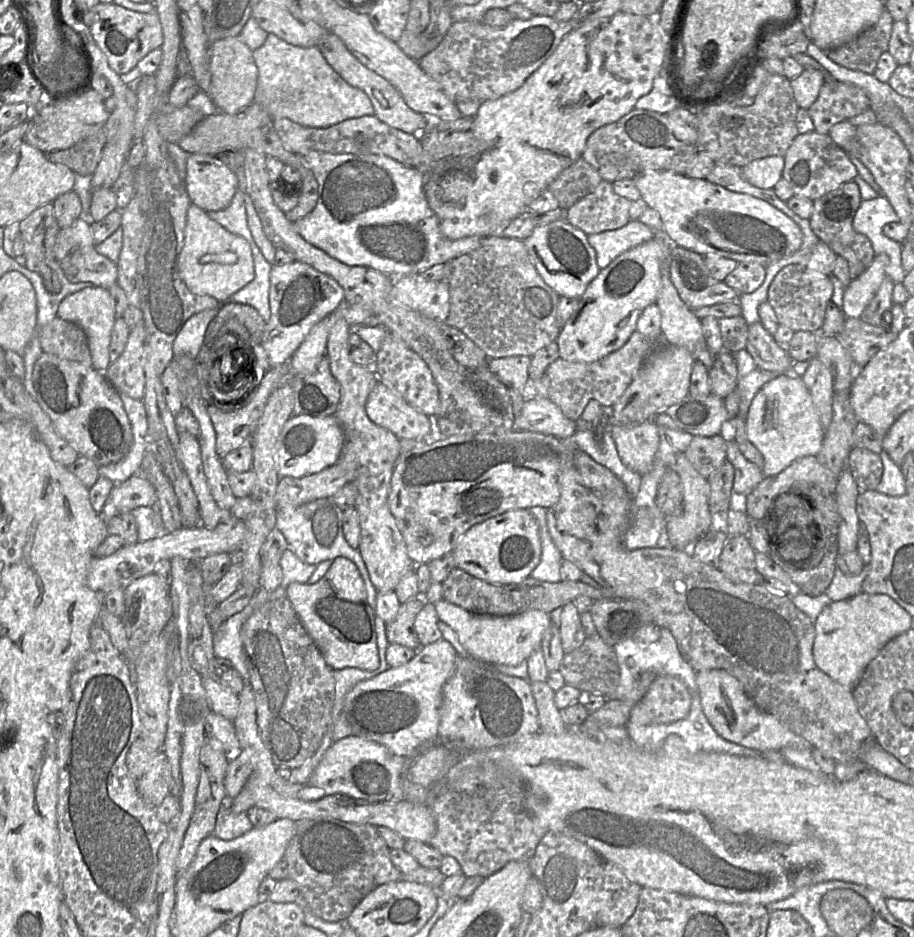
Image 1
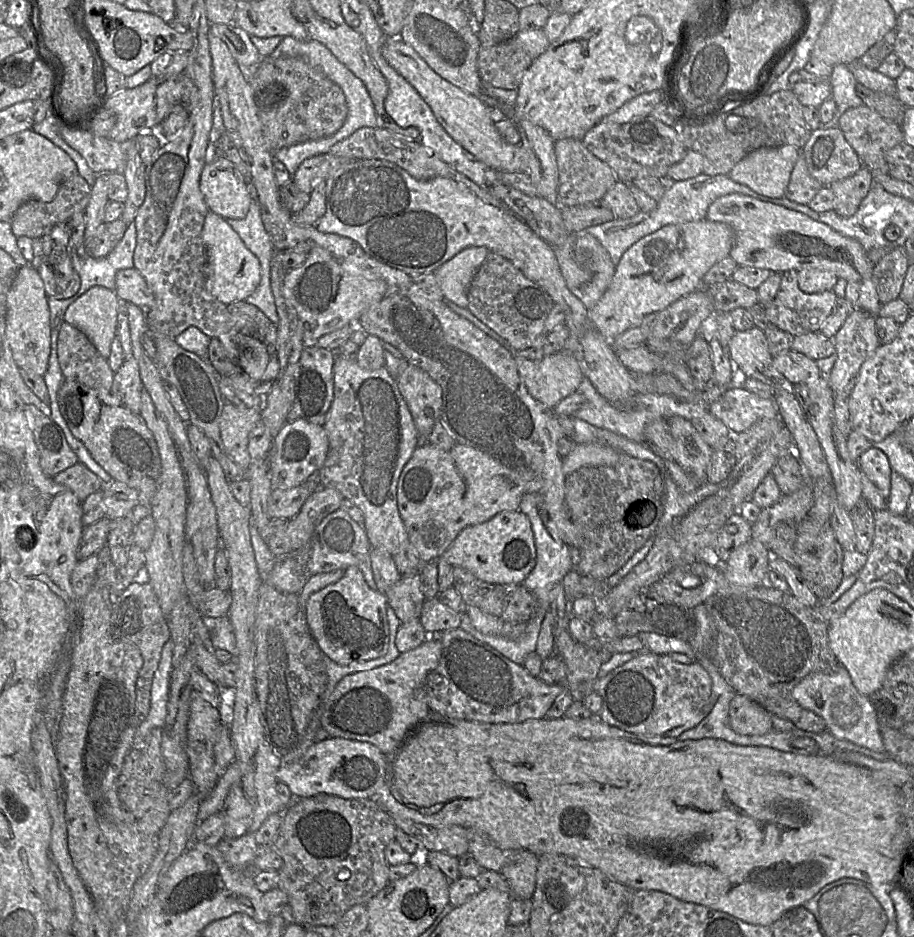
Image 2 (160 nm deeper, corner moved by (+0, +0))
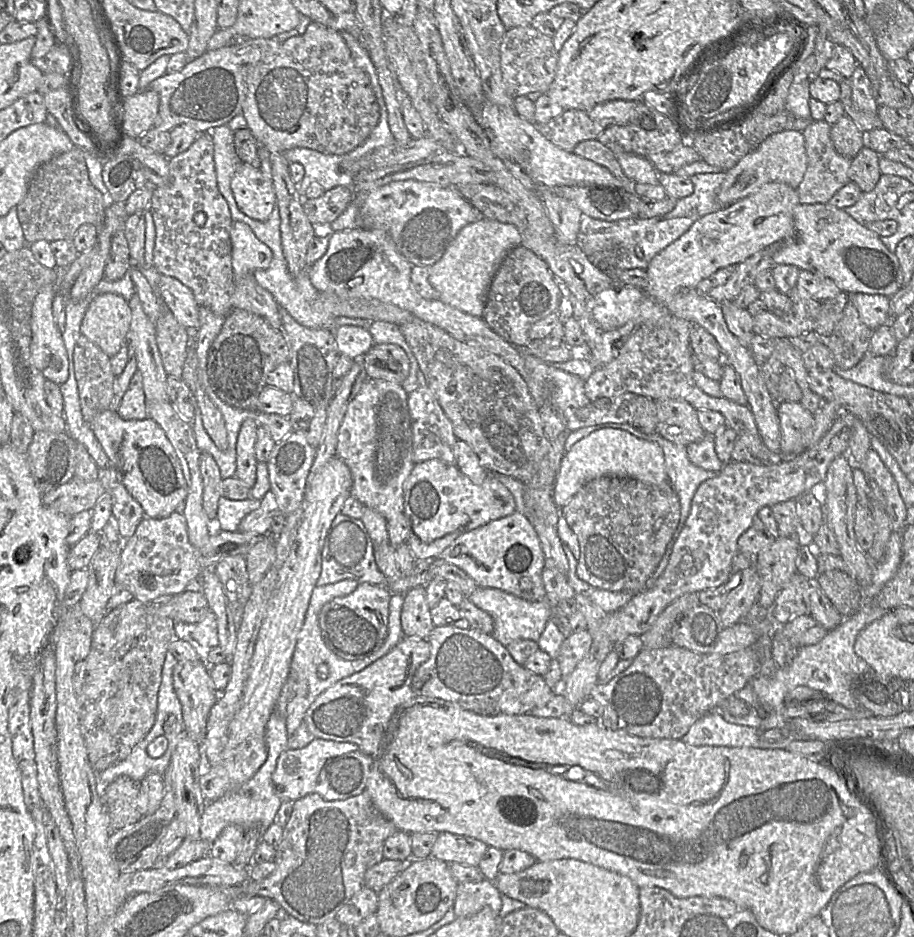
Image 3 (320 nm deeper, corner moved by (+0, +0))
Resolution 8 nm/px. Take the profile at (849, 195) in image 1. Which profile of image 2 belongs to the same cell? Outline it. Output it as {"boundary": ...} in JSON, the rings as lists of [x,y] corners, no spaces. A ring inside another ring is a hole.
{"boundary":[[[862,166],[852,176],[827,185],[835,196],[833,211],[842,217],[853,216],[867,196],[874,178],[872,171]]]}

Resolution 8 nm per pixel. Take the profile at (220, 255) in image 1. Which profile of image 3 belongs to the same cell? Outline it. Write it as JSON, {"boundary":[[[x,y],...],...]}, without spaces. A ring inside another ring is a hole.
{"boundary":[[[234,221],[231,229],[232,268],[235,279],[264,270],[273,259],[271,249],[244,223]]]}

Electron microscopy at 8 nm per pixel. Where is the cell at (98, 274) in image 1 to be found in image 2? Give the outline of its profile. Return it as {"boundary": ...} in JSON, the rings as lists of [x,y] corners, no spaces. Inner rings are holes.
{"boundary":[[[135,268],[117,272],[114,291],[121,301],[135,304],[142,309],[154,306],[154,296],[143,276]]]}

